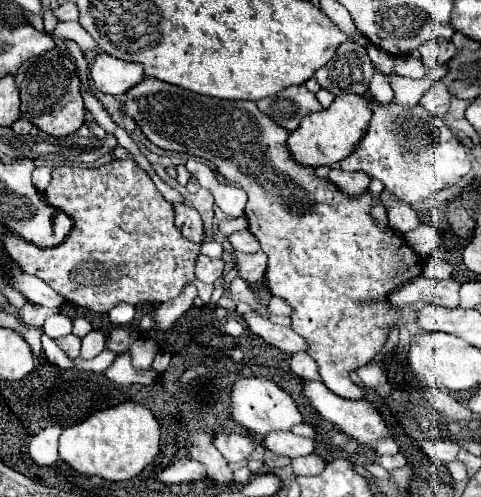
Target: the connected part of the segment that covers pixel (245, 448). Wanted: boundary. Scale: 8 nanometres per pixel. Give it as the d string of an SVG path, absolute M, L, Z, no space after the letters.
M219 435L213 445L221 451L221 455L229 463L243 463L249 459L249 455L259 445L255 439L243 437L243 435Z

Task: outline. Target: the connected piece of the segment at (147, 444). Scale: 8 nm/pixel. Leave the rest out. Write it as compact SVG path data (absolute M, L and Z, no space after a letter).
M121 403L87 417L83 423L63 429L59 455L75 471L97 475L107 481L127 481L137 477L160 452L160 424L153 413L137 403Z

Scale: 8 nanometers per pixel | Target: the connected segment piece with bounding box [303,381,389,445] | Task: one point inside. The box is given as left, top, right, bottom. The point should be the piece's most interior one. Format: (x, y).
(359, 419)

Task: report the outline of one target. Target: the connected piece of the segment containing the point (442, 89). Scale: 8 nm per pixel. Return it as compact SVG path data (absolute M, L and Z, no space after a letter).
M439 79L433 83L433 87L423 95L423 99L419 101L431 115L435 117L445 117L447 109L449 109L449 91L447 91L447 85Z

